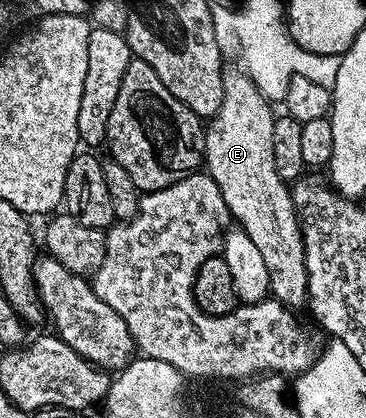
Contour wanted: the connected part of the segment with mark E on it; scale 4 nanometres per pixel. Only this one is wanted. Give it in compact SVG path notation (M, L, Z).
M237 67L228 70L223 83L223 103L219 103L219 111L207 121L203 165L209 177L215 179L225 199L225 205L229 208L230 216L239 228L251 237L256 249L263 255L270 275L270 294L282 305L298 307L297 305L304 306L309 296L305 244L301 234L301 222L297 220L297 208L293 206L290 186L279 175L279 171L275 171L275 154L271 143L271 134L275 132L273 109L274 106L259 91L259 87L255 87L255 83L245 72Z

